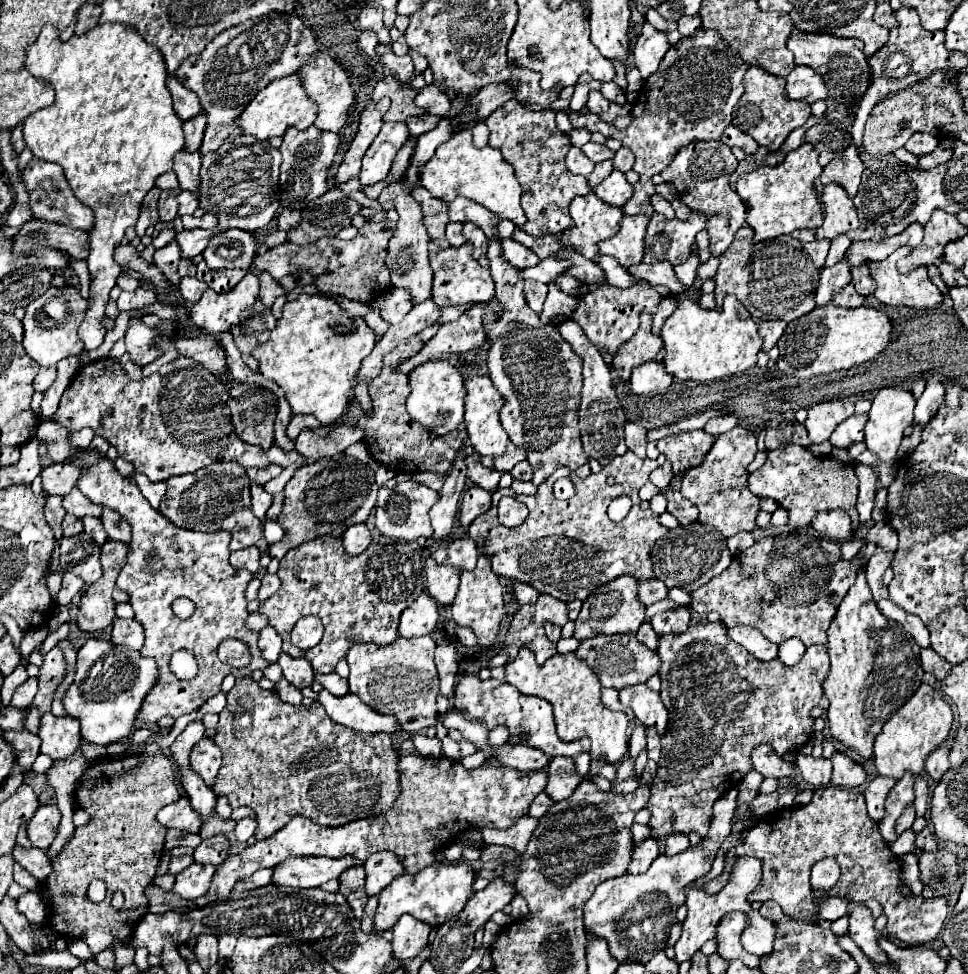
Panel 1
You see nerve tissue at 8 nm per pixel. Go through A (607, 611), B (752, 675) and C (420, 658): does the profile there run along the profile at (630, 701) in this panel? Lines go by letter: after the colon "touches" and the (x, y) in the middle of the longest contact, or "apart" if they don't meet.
A: apart
B: touches (667, 712)
C: apart

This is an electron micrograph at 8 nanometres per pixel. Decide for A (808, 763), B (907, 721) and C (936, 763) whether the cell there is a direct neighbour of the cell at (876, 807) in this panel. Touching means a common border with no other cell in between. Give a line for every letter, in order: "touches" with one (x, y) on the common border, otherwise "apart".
A: apart
B: touches (887, 776)
C: apart

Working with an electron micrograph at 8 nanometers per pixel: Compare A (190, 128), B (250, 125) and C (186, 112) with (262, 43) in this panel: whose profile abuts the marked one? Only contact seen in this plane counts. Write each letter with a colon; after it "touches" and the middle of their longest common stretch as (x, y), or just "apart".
A: touches (204, 128)
B: touches (254, 96)
C: touches (189, 90)

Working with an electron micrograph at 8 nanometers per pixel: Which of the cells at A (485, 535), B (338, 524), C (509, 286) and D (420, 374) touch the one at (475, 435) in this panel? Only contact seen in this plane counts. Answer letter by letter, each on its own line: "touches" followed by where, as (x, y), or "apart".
A: apart
B: apart
C: touches (501, 407)
D: touches (463, 399)

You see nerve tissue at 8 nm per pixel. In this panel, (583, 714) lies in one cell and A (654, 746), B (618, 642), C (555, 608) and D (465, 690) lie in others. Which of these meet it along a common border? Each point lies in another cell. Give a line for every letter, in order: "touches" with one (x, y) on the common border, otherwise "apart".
A: apart
B: touches (588, 667)
C: touches (533, 654)
D: touches (553, 717)

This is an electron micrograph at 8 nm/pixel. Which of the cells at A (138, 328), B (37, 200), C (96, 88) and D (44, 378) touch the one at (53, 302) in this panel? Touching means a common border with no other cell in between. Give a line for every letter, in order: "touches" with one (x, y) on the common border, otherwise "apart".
A: apart
B: apart
C: touches (80, 324)
D: touches (47, 366)

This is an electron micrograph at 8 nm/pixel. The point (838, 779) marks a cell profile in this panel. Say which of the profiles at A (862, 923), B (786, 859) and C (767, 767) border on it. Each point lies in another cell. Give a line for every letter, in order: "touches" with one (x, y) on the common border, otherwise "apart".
A: apart
B: touches (841, 787)
C: apart

